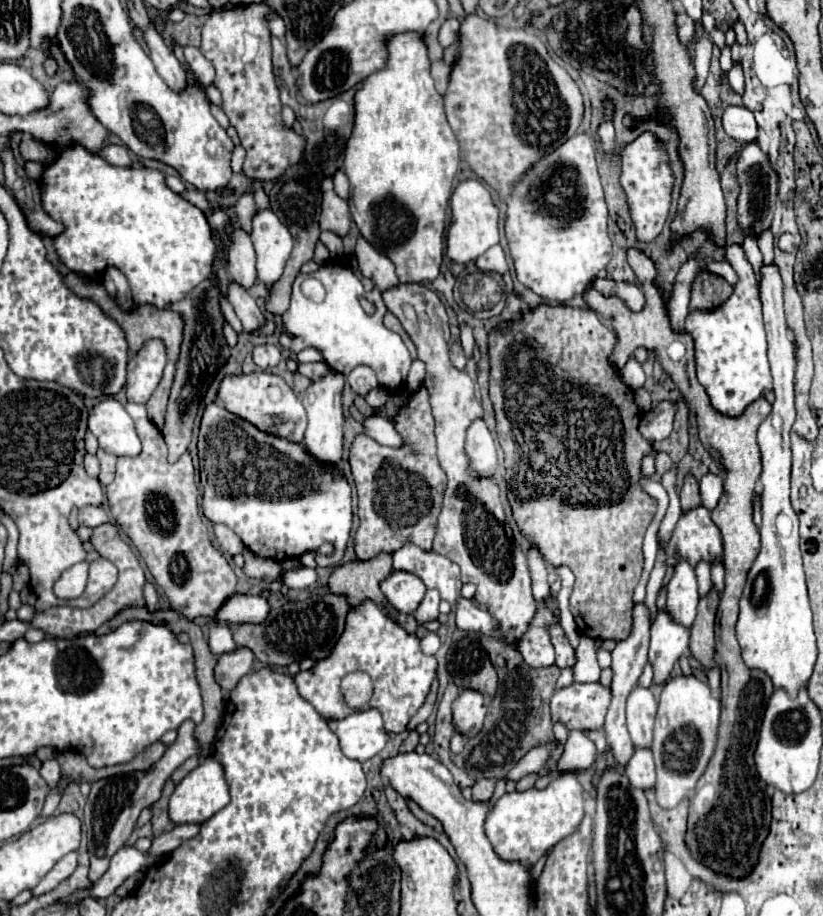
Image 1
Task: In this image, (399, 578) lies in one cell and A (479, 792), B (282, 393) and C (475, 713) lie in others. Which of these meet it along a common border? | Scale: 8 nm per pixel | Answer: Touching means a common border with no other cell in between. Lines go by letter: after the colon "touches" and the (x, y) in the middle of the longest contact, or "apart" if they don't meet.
A: apart
B: apart
C: apart

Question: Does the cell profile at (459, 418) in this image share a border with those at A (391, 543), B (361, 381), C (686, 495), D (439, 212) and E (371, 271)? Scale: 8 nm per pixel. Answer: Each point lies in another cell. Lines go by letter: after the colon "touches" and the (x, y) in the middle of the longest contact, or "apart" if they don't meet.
A: touches (437, 460)
B: apart
C: apart
D: touches (414, 282)
E: touches (390, 288)

